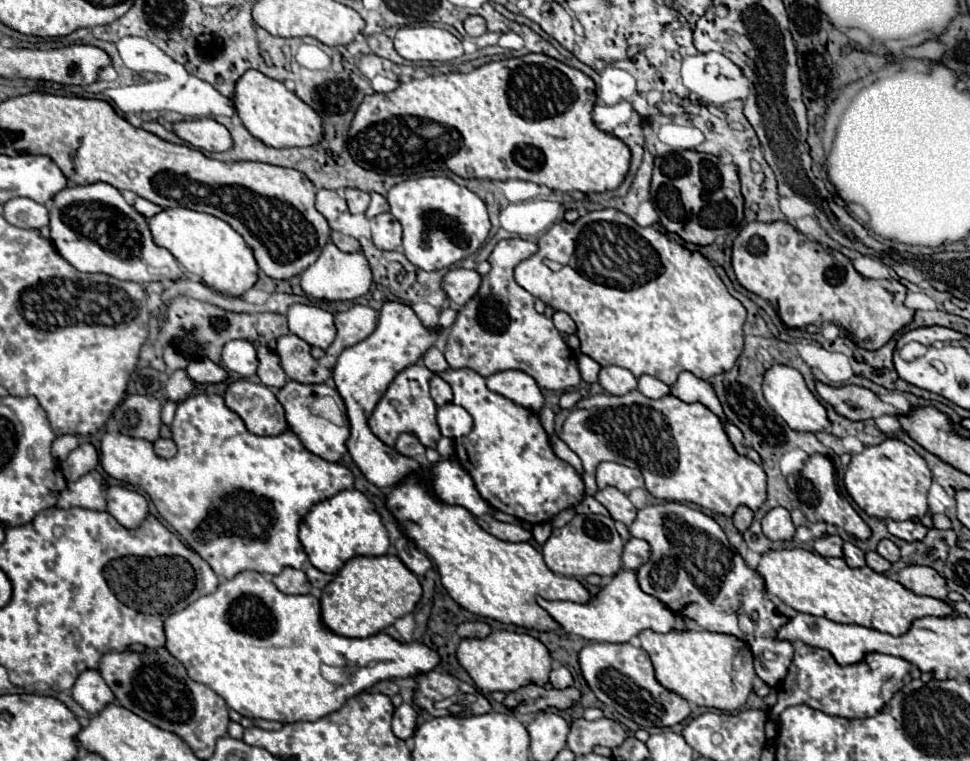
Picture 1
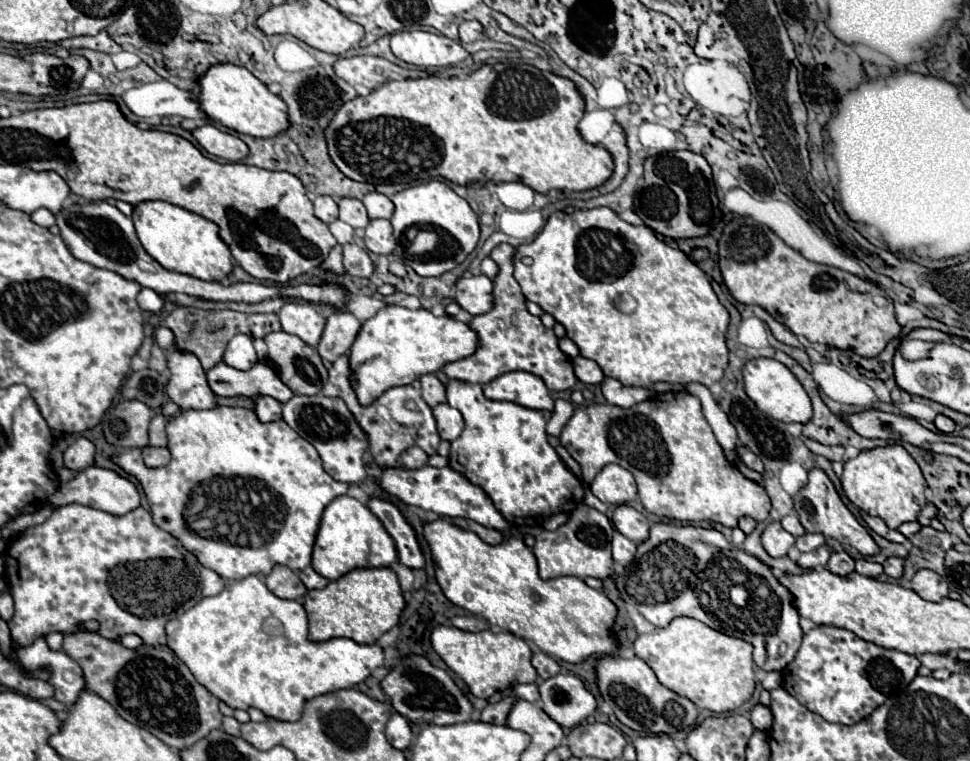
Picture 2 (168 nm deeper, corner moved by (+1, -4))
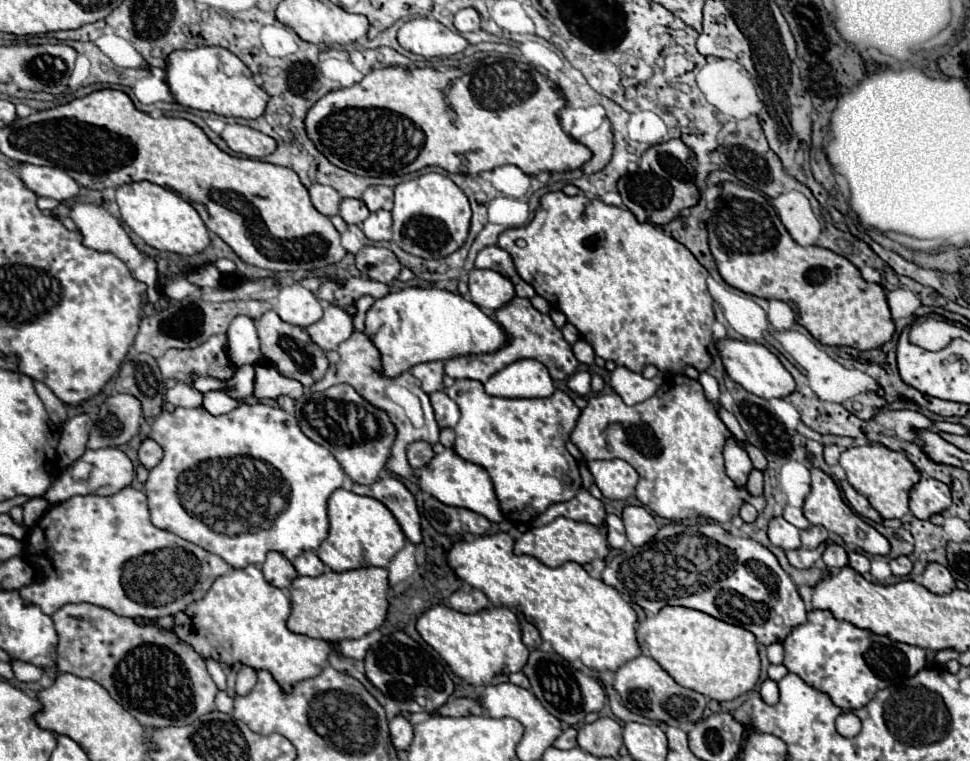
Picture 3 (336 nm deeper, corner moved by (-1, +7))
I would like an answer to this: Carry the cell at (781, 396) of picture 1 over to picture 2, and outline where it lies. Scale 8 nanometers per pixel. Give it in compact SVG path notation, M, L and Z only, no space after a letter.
M752 359L746 363L744 367L744 387L748 397L756 403L756 407L760 411L764 411L766 415L782 421L782 423L808 423L808 419L812 419L812 403L808 399L808 393L804 391L804 387L800 387L800 381L796 379L796 375L784 367L780 361L774 359Z

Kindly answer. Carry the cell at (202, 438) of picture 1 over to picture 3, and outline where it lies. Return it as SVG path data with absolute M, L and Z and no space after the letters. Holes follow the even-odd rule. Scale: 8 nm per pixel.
M240 404L236 410L222 414L222 416L212 416L208 414L204 408L176 408L172 414L170 412L162 412L156 421L151 425L149 432L150 437L156 437L156 442L162 446L164 450L164 458L160 460L158 466L154 466L150 470L148 482L146 482L146 498L148 498L148 508L150 508L150 520L156 528L168 530L188 542L194 542L198 546L202 546L204 550L220 556L222 560L226 560L230 566L234 568L244 568L248 564L262 564L266 558L266 552L276 550L280 554L284 554L288 560L294 560L298 554L308 552L308 550L316 550L320 546L320 542L328 536L328 512L326 512L326 502L330 498L330 494L338 488L342 488L344 484L344 470L338 464L338 460L320 444L312 442L300 428L298 422L292 414L284 412L282 408L272 408L266 404ZM228 510L234 510L234 518L220 518L224 514L228 514Z

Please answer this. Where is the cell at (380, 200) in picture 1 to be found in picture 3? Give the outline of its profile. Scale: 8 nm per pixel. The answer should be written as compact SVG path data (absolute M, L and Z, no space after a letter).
M370 186L362 194L362 202L368 206L370 212L376 212L380 208L392 210L392 200L394 200L394 190L388 186Z

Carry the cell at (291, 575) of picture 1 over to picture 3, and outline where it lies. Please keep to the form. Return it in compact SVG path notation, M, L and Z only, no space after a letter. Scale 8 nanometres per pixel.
M268 552L266 554L266 562L262 566L262 572L264 572L266 582L270 582L282 590L290 588L292 580L298 576L296 568L280 552Z

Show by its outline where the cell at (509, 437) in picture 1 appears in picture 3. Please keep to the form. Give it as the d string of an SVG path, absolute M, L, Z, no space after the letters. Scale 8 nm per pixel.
M454 380L446 394L458 404L460 420L454 426L454 452L480 464L492 478L500 510L508 522L532 522L550 504L576 496L582 486L578 462L566 450L580 408L572 398L556 390L548 398L496 398L484 392L478 380Z

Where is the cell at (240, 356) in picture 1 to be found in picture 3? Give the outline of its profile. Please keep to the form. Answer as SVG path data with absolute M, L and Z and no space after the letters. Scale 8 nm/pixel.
M236 316L228 326L228 356L236 366L258 364L262 358L252 318Z

